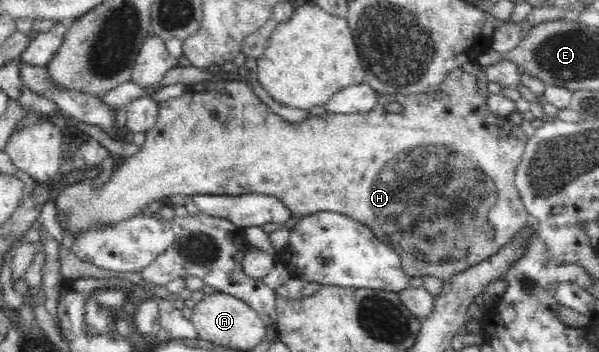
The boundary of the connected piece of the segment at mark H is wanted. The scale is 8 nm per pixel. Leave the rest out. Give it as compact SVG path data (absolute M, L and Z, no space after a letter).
M242 65L236 67L236 73L244 78L245 81L203 80L186 85L187 89L180 97L166 99L166 101L159 103L156 123L152 129L145 133L144 143L134 155L127 157L124 163L112 171L108 181L98 185L94 183L94 179L84 179L64 187L54 200L56 222L59 223L63 232L66 230L74 237L78 237L78 235L84 235L88 231L104 229L108 225L112 227L112 225L116 225L116 223L120 223L119 221L124 221L126 218L148 213L151 203L171 195L185 197L195 196L196 194L226 194L232 196L244 193L262 194L278 198L290 210L290 217L286 219L284 225L268 223L261 226L262 230L269 235L278 229L294 230L298 220L311 213L326 211L345 213L369 227L372 234L378 237L378 240L389 245L390 249L394 250L394 253L399 253L401 266L409 276L418 278L423 275L432 275L438 277L444 283L449 282L453 275L462 273L464 270L478 265L481 261L487 261L493 253L510 243L526 223L532 225L535 223L534 218L524 208L514 183L515 173L527 144L526 135L520 127L512 124L507 118L500 117L488 110L487 98L478 94L479 85L477 85L476 76L469 75L462 68L454 69L453 72L450 72L446 76L444 85L432 95L418 95L418 97L409 98L402 93L396 94L394 101L402 105L402 113L395 114L382 109L382 101L380 101L380 95L378 95L378 103L369 112L355 114L326 112L322 116L310 115L309 118L299 124L286 122L258 98L251 86L252 82L249 80L257 79L256 69L250 69Z

